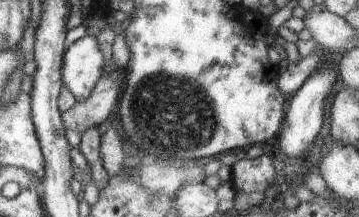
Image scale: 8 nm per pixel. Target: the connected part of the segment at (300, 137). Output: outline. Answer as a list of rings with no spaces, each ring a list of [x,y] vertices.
[[[316,67],[314,71],[307,77],[303,85],[288,97],[285,108],[285,118],[283,121],[283,135],[281,135],[281,149],[283,153],[291,155],[291,157],[301,157],[305,153],[309,153],[312,148],[313,141],[317,133],[323,127],[325,119],[325,109],[327,109],[327,101],[331,95],[331,89],[337,81],[336,67]]]

